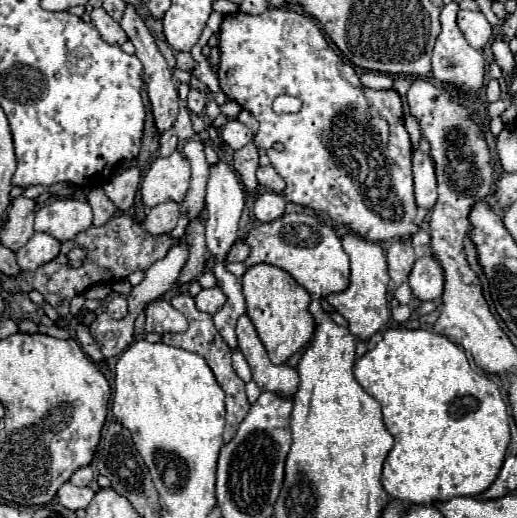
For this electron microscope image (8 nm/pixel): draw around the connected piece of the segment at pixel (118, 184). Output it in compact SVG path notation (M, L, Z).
M129 167L121 175L113 177L109 183L105 183L103 189L109 195L109 199L119 207L119 211L127 211L133 205L133 201L135 201L135 193L137 193L139 181L141 181L139 169L137 167Z

